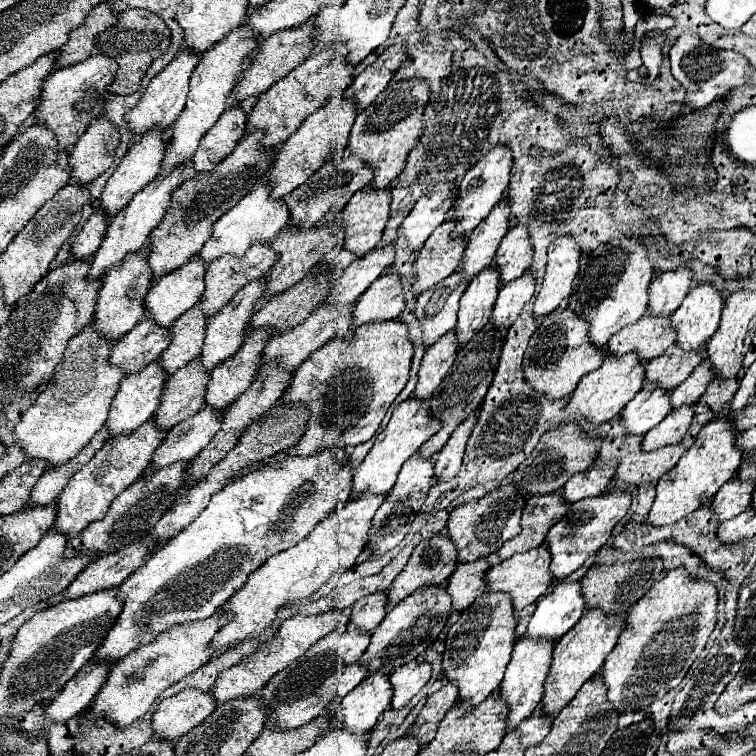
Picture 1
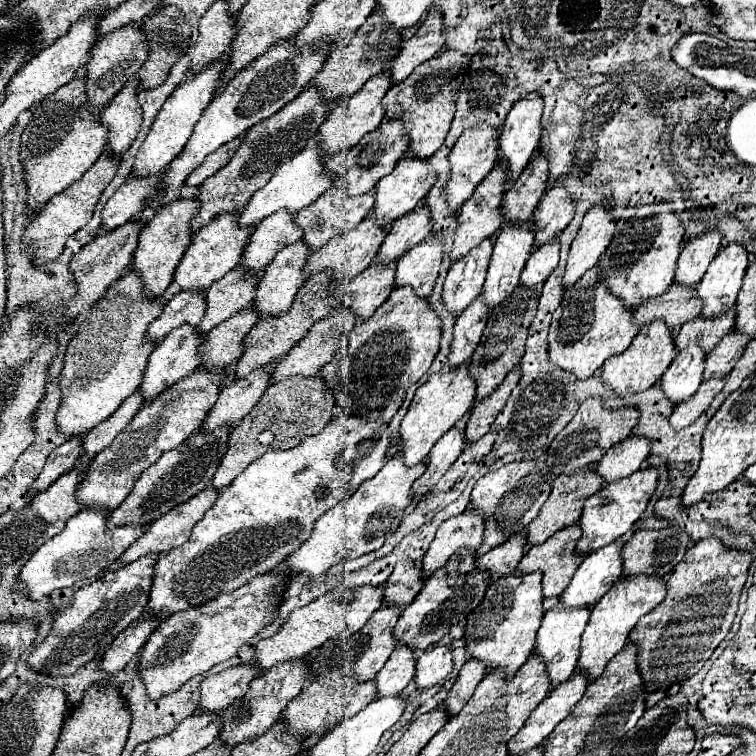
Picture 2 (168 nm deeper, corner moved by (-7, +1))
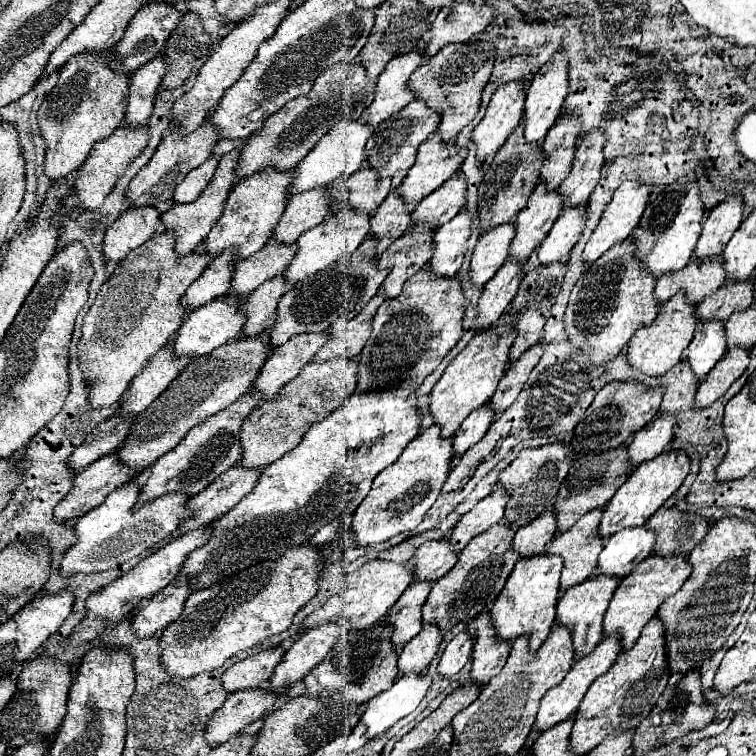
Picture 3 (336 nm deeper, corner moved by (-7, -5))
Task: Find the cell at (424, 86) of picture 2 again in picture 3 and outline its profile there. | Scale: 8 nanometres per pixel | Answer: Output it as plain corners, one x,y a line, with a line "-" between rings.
472,37
464,43
444,45
440,53
426,59
410,77
410,85
416,97
422,97
426,105
434,111
442,113
442,121
438,125
438,133
444,141
452,141
458,137
462,127
466,127
480,109
482,91
492,75
496,59
496,47
480,37

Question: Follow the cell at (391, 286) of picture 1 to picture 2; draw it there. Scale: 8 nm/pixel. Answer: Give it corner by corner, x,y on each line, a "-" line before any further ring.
442,237
426,239
396,263
394,289
412,287
416,297
428,297
442,261

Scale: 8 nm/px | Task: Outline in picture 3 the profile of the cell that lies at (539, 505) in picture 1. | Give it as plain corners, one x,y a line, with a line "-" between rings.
620,445
618,449
608,449
604,453
594,453
594,455
588,455
586,459
574,461
568,477
564,479
564,483
558,491
556,503
554,503
558,531
570,529
588,511
592,511
596,507
604,507
614,497
616,489
620,489
620,485
624,485
624,481
632,475
634,469
636,469
636,465
632,465
626,445

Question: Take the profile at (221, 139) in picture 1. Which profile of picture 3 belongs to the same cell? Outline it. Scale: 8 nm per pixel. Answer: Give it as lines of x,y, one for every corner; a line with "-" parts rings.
212,155
206,163
202,163
200,167
192,169
188,175
186,175
186,181
180,183
174,191
174,203
190,203
194,201
208,185
208,181
212,179
214,175
214,169
220,161
220,155

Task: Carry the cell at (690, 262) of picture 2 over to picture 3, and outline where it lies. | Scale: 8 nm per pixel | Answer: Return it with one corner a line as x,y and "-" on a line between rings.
730,195
720,205
716,205
704,223
704,231
694,249
694,257
706,259
720,253
720,249
724,249
724,245
728,243
728,237
732,237
732,233
740,227
742,217
744,217
742,195

